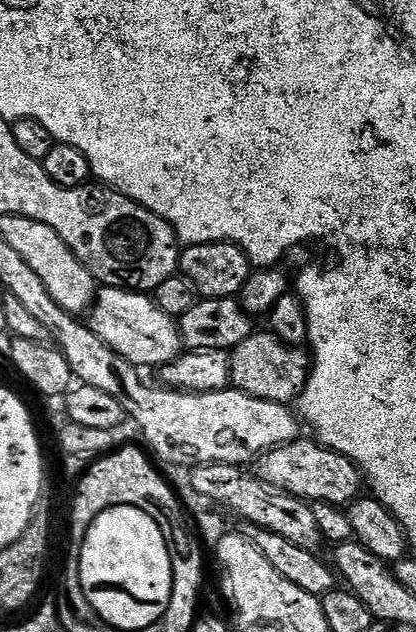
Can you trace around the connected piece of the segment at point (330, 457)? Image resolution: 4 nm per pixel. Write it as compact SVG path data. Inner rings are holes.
M299 437L293 443L273 447L271 451L258 456L253 467L253 474L268 486L294 495L298 499L307 500L311 504L331 503L345 508L359 498L364 491L364 476L358 466L348 457L336 453L330 447L322 446L310 437L307 439Z

